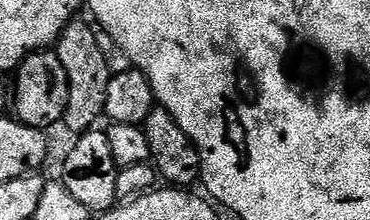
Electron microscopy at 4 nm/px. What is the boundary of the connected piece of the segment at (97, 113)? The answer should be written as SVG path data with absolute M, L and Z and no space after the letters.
M75 20L68 23L56 43L56 53L60 64L64 64L64 72L68 72L70 85L64 126L67 126L74 136L84 134L99 125L98 117L101 119L106 109L108 84L112 77L108 60L104 60L104 52L100 52L95 27L87 22Z

